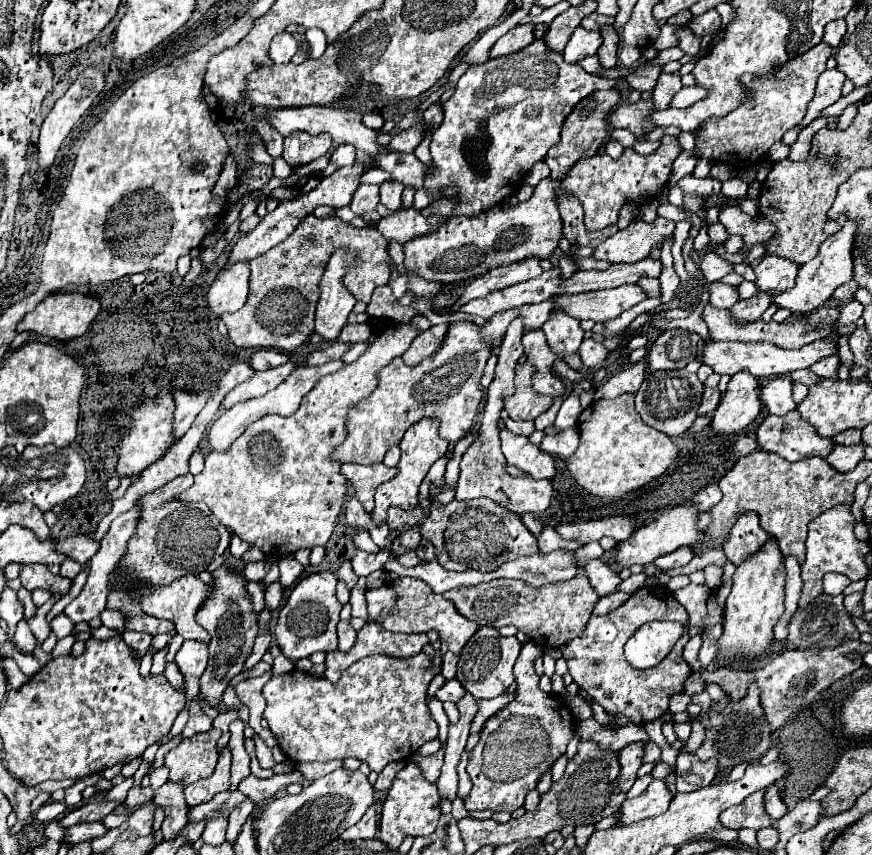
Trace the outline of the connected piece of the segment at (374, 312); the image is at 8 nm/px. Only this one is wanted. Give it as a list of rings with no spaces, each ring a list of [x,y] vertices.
[[[388,285],[374,289],[372,301],[368,303],[366,311],[370,317],[388,317],[398,323],[408,323],[416,315],[412,307],[402,307],[396,303],[396,297],[392,297],[392,289],[388,289]]]

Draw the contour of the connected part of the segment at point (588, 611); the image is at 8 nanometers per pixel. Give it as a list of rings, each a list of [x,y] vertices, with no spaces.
[[[588,543],[572,553],[576,559],[578,573],[570,581],[548,583],[548,585],[536,589],[520,579],[496,579],[496,581],[474,585],[474,587],[450,589],[444,597],[450,599],[466,619],[470,619],[478,625],[492,625],[496,629],[500,629],[504,625],[514,625],[514,627],[518,627],[518,631],[526,633],[536,645],[540,645],[544,649],[558,649],[584,631],[584,627],[592,615],[592,609],[600,599],[598,593],[590,585],[590,581],[584,573],[584,567],[588,561],[602,557],[604,549],[598,543]]]

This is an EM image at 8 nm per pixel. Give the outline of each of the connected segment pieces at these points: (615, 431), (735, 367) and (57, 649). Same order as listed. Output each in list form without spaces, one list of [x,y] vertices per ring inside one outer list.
[[[624,393],[616,399],[600,399],[586,407],[578,421],[580,447],[566,459],[568,471],[576,483],[592,495],[622,497],[652,479],[660,477],[678,455],[674,441],[646,425],[634,409],[634,393]]]
[[[816,341],[812,345],[806,345],[804,349],[798,351],[788,351],[780,349],[770,343],[710,343],[702,351],[702,363],[710,365],[714,373],[718,375],[734,375],[738,371],[750,371],[754,377],[772,377],[772,375],[788,375],[796,369],[808,369],[812,363],[826,355],[838,353],[838,343],[836,341]]]
[[[69,635],[61,640],[58,640],[51,655],[53,658],[59,657],[59,655],[69,655],[73,644],[76,642],[74,636]]]

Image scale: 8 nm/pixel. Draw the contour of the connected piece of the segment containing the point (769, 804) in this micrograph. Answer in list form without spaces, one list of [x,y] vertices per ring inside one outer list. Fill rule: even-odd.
[[[776,785],[768,787],[768,791],[766,791],[766,795],[764,795],[764,801],[766,801],[766,811],[768,811],[768,815],[770,815],[774,821],[780,819],[782,815],[786,815],[788,807],[786,807],[786,803],[782,801],[780,791],[778,791]]]

